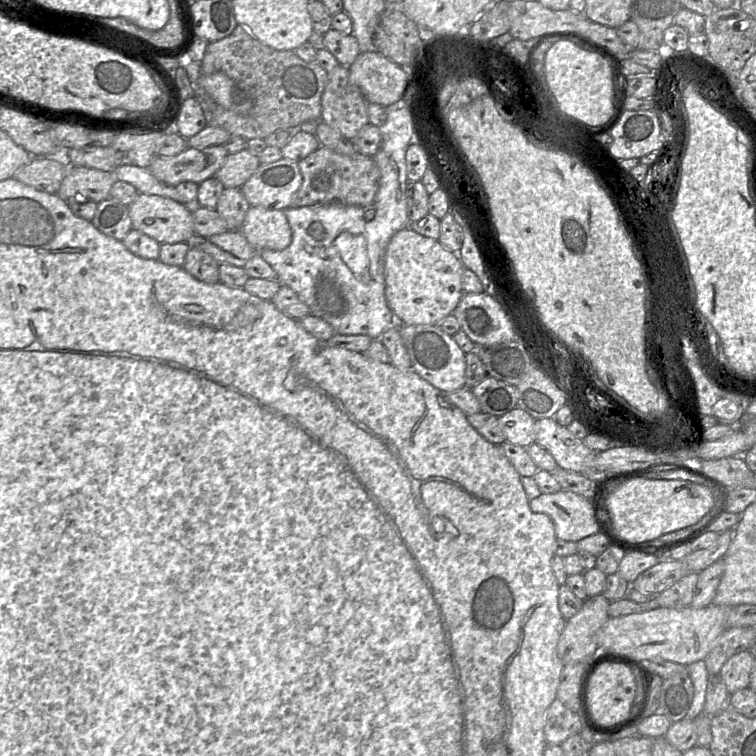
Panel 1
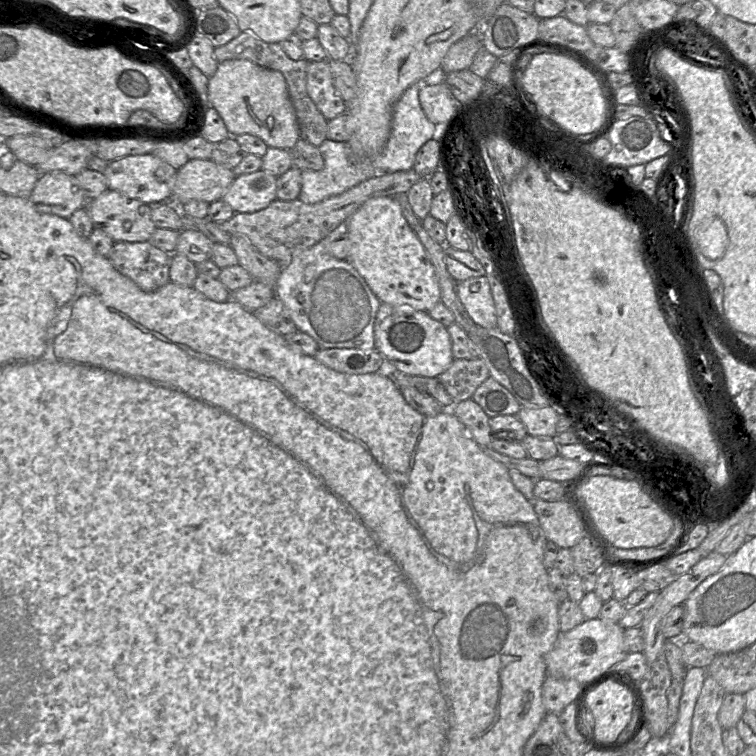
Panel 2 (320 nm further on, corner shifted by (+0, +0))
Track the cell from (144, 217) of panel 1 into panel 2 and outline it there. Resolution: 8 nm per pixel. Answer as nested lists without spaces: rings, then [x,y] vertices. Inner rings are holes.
[[[107,189],[86,207],[94,227],[102,229],[114,242],[145,242],[157,228],[151,219],[151,206],[140,200],[132,199],[124,194]]]

